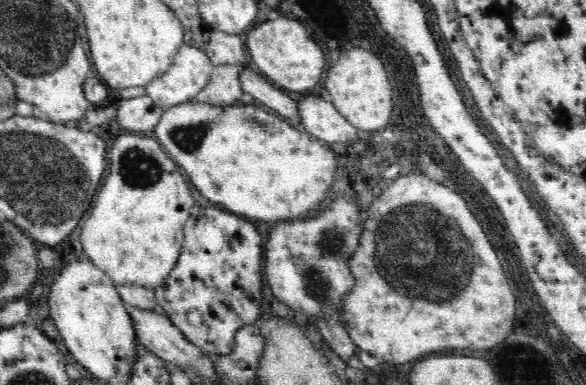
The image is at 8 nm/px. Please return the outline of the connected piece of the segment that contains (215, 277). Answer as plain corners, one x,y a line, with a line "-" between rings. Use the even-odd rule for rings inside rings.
198,207
183,224
182,247
177,263
161,285
154,288
155,303
167,312
167,317
177,326
189,341
212,354
229,355
235,347
235,335
240,327
258,323
261,318
260,288
261,281
261,245
255,225
241,219
235,213
-
199,311
204,317
201,327
189,325
189,312

